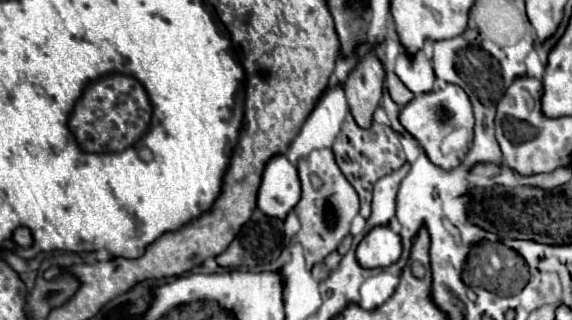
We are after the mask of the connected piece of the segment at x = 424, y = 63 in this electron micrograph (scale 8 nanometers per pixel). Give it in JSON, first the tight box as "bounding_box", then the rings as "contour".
{"bounding_box":[395,51,435,95],"contour":[[[423,51],[413,53],[413,57],[409,57],[409,53],[401,53],[395,63],[395,73],[415,95],[431,91],[435,81],[431,61],[425,57]]]}

